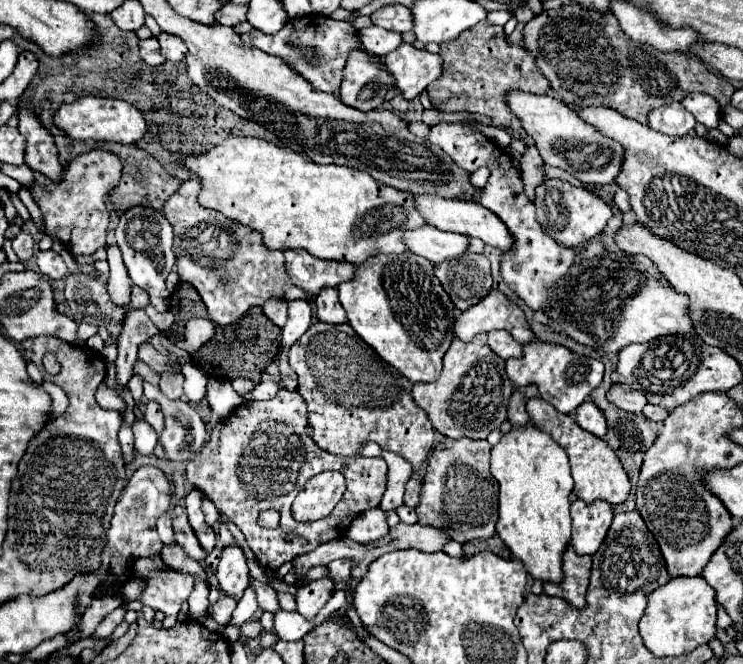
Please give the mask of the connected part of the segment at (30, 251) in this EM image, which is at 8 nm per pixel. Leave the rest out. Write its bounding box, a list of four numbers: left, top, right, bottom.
[12,233,34,263]

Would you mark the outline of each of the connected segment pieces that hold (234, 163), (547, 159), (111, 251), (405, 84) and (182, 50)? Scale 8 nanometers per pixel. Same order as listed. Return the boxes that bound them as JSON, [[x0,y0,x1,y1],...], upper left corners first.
[[188,137,426,265],[506,91,624,185],[108,245,132,309],[384,43,444,99],[158,33,186,63]]

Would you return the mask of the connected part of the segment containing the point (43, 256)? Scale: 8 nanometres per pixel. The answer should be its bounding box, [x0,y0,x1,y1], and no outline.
[36,249,68,279]

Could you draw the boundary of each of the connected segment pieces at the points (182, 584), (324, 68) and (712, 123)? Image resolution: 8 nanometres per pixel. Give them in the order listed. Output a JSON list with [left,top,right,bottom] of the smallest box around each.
[[140,571,194,615],[240,13,360,95],[682,93,720,129]]

